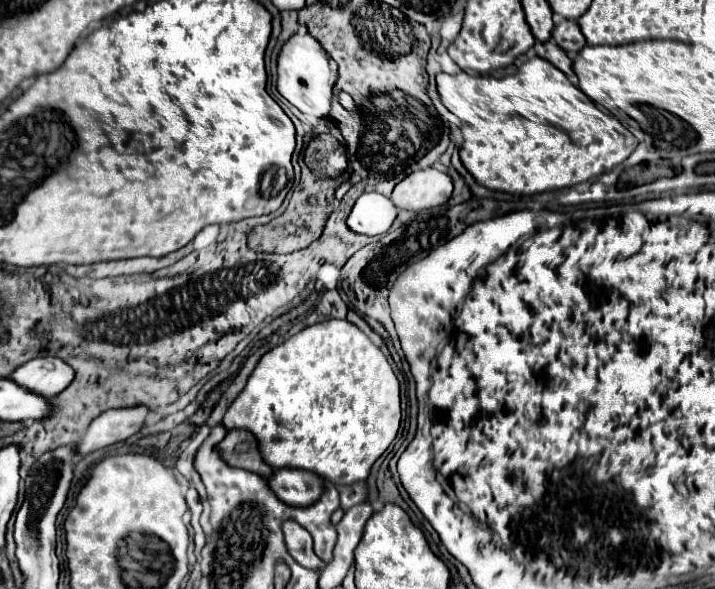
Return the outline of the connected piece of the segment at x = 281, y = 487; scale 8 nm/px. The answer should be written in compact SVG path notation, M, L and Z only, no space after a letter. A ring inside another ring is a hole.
M273 469L269 489L287 505L309 505L321 495L321 477L305 469Z

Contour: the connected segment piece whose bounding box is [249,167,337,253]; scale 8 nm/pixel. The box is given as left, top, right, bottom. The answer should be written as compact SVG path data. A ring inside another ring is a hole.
M303 167L301 183L293 191L289 207L283 211L283 215L275 217L267 225L255 227L249 233L249 247L253 251L293 253L293 251L299 251L299 249L305 249L307 245L311 245L315 239L321 237L325 221L333 211L333 193L335 193L335 189L337 189L335 179L327 179L327 177L319 179L319 175L315 175L309 167Z

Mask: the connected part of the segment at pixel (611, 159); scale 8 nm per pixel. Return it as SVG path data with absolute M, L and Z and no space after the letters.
M541 57L527 59L515 75L501 79L467 75L463 71L457 75L439 73L437 91L443 105L461 119L461 133L465 141L459 149L459 157L463 165L477 179L477 183L485 185L487 189L533 195L573 187L611 171L623 163L639 143L629 129L625 129L615 117L599 111L581 89L573 87L569 79L557 71L557 67L545 63Z

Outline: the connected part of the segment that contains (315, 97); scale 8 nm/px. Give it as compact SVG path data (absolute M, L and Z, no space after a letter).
M305 29L297 31L287 39L281 47L277 57L277 89L279 93L295 105L301 113L313 117L329 117L331 99L333 99L333 85L337 81L337 71L331 65L329 55L325 55L319 41L315 41Z

